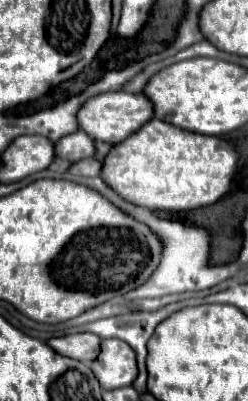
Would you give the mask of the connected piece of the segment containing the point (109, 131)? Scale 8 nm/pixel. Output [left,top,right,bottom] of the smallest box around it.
[77,91,153,145]

